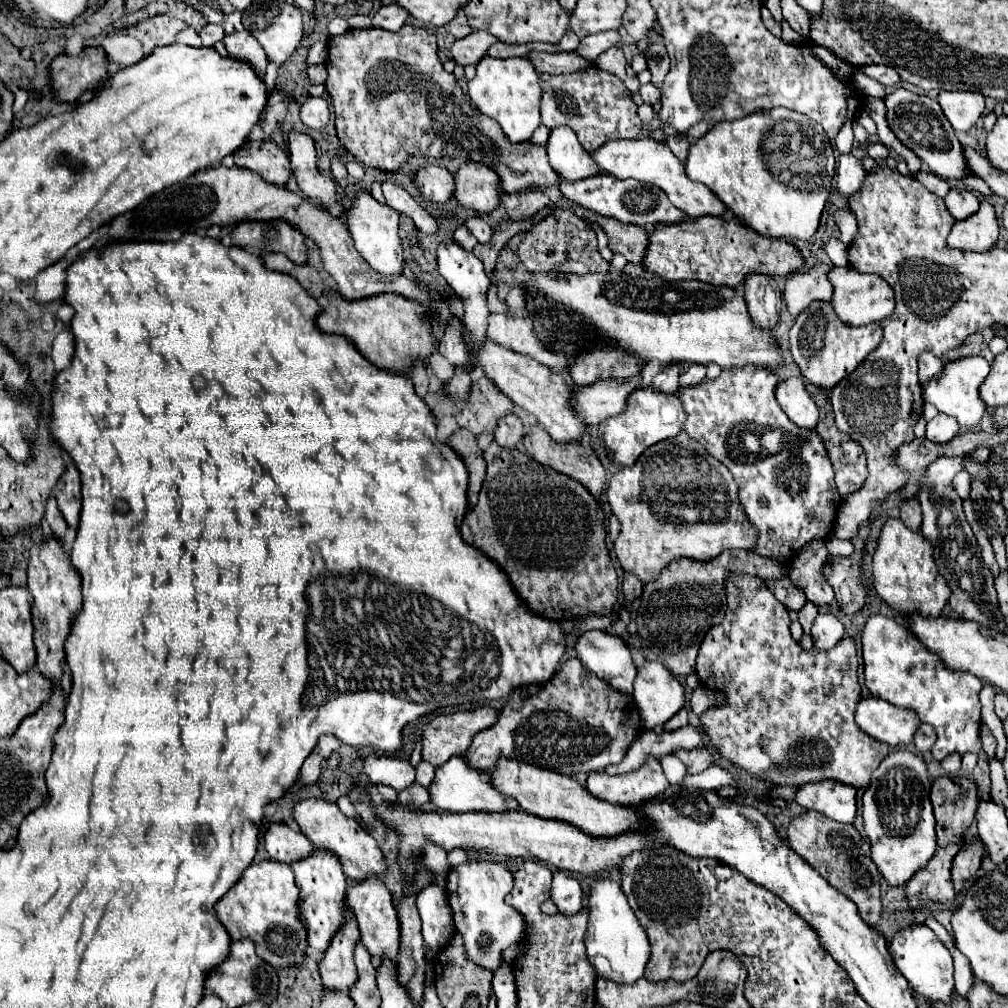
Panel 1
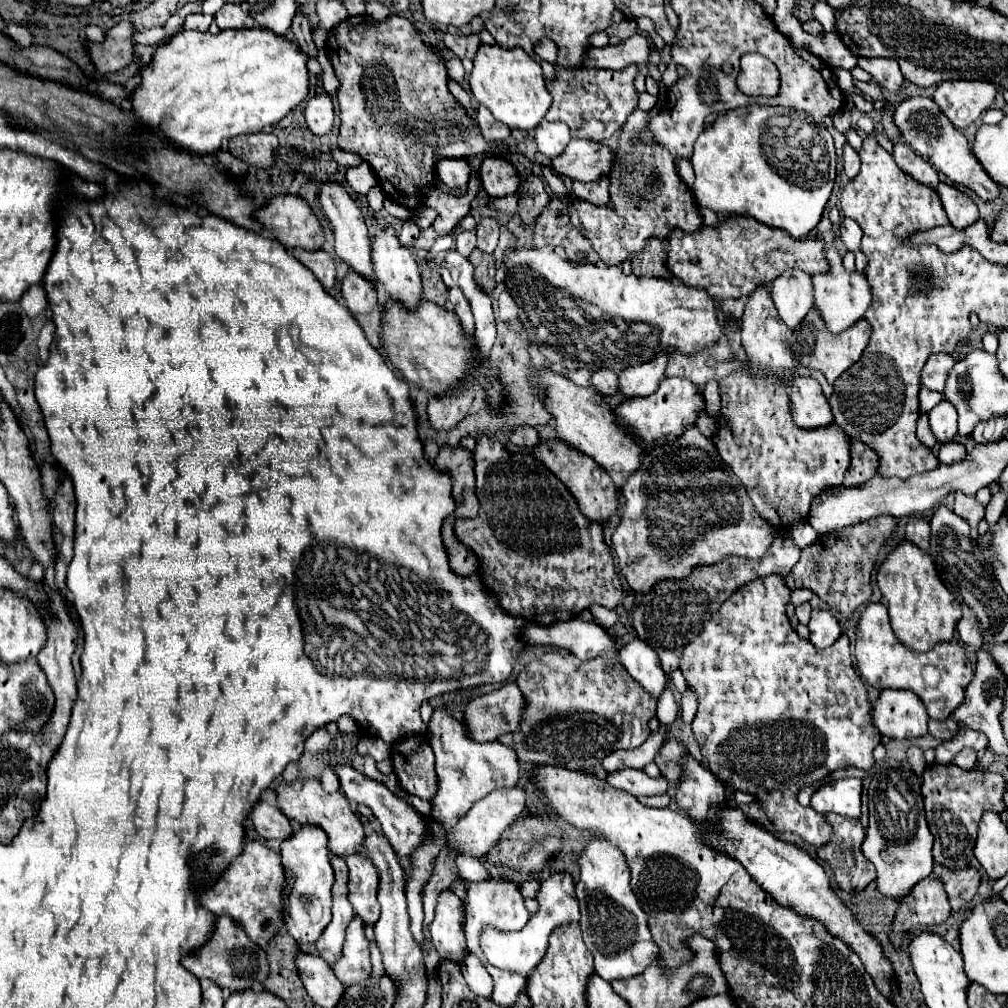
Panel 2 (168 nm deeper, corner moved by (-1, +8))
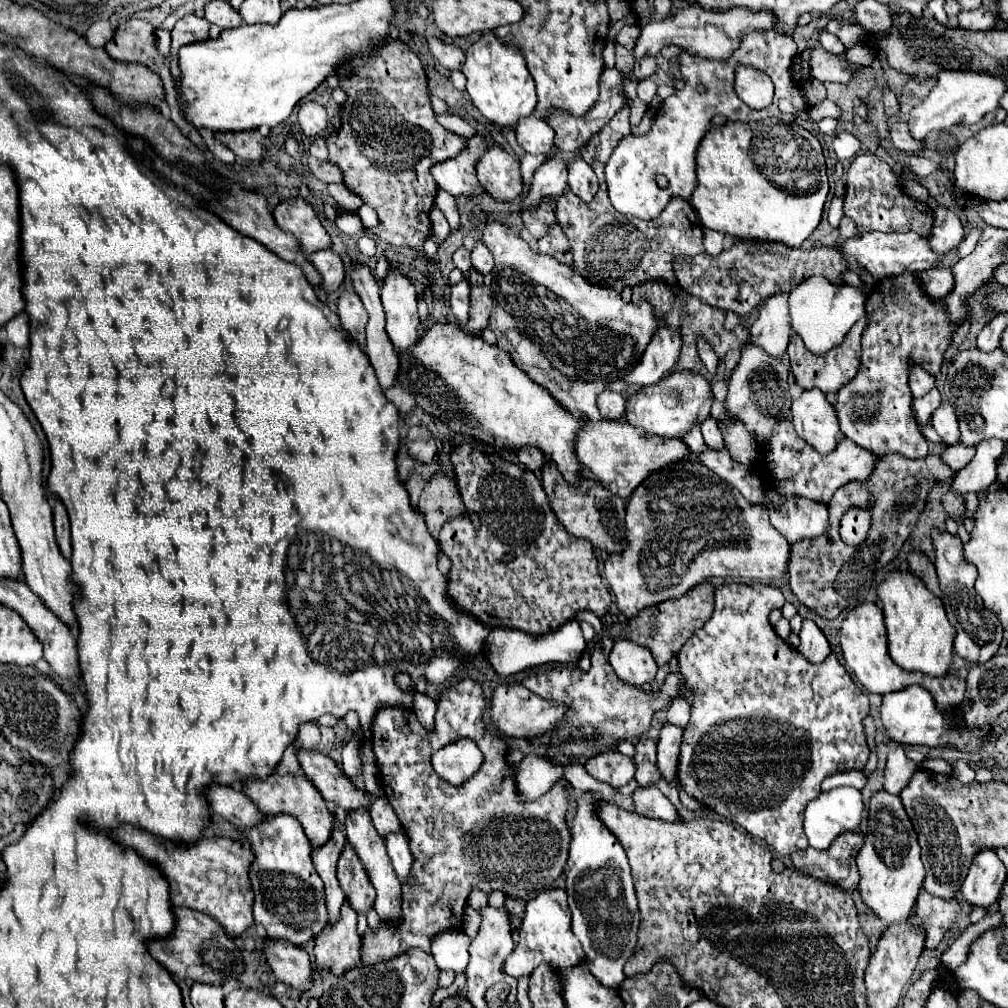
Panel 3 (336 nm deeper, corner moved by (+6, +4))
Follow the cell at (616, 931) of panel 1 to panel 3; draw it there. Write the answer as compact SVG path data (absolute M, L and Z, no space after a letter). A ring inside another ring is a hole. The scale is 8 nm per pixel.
M584 794L576 802L578 806L572 822L566 892L568 906L572 910L572 930L586 954L584 964L588 966L590 974L604 986L618 988L626 978L624 964L638 944L640 912L624 848L594 812L598 800L600 798L594 794Z

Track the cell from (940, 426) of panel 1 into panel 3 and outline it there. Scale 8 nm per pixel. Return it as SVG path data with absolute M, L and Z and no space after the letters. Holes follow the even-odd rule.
M942 402L940 408L934 410L932 426L944 444L956 444L958 442L958 420L956 420L954 408L948 402Z

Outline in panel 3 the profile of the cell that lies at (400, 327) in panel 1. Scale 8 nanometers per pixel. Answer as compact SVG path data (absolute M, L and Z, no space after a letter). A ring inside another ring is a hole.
M434 324L424 330L424 334L412 348L404 352L400 350L398 360L400 360L398 370L400 386L416 398L418 406L426 414L438 418L454 432L478 438L500 450L506 448L516 452L522 446L536 446L544 452L546 458L556 462L558 470L570 484L578 482L580 462L574 452L574 436L582 424L582 418L574 418L570 412L558 406L556 400L542 386L534 384L526 372L514 366L506 350L500 350L498 346L484 342L480 336L466 334L464 330L458 328L458 324Z

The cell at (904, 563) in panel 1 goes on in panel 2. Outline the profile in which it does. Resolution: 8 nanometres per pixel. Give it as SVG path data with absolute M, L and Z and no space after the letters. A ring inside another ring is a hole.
M907 540L901 542L881 564L877 574L877 586L887 598L891 628L905 644L905 648L913 652L929 652L939 642L949 642L955 634L957 620L961 618L961 606L955 596L941 584L937 570L925 552Z

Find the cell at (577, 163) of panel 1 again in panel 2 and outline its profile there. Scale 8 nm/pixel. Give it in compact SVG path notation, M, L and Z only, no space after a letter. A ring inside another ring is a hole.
M543 120L535 128L535 144L537 144L537 150L543 156L547 156L547 158L559 156L565 150L565 146L569 144L569 140L571 140L571 134L569 134L569 126L567 124Z

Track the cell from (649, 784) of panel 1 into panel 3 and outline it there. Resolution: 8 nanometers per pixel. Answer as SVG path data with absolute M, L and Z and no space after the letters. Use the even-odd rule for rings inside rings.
M640 786L632 792L632 800L636 806L636 812L648 818L660 818L666 822L680 820L676 808L670 804L670 800L660 792L658 786Z

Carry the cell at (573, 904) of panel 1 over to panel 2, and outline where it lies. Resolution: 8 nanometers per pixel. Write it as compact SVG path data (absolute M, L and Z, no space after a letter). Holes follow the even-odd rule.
M559 872L549 876L537 896L535 896L539 908L537 914L531 916L531 920L527 922L527 926L519 932L499 932L493 928L487 928L481 936L481 948L485 952L485 958L489 960L489 964L493 964L495 968L501 970L511 970L517 972L525 978L529 978L529 974L535 970L535 966L543 960L547 946L549 946L549 936L563 924L575 924L579 922L579 904L577 904L577 896L575 896L575 882L571 878L571 874L567 872Z

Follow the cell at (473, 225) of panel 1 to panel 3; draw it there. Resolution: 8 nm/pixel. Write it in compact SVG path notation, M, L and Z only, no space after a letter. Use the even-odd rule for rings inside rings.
M476 240L476 246L472 250L472 266L480 272L480 274L488 274L494 268L494 260L490 250L486 248L486 244L482 240Z

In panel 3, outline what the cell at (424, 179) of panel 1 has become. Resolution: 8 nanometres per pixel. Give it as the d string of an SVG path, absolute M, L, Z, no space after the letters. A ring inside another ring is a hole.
M474 134L470 140L476 140L476 146L468 144L468 148L460 152L460 156L434 164L432 168L432 176L436 184L442 190L450 192L452 196L474 198L484 192L476 178L476 162L486 152L486 142L482 134Z

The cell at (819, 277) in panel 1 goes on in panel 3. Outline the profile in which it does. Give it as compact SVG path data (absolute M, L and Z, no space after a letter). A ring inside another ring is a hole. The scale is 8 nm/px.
M778 292L758 306L758 318L750 326L750 340L764 348L770 356L780 358L788 346L790 330L788 294Z

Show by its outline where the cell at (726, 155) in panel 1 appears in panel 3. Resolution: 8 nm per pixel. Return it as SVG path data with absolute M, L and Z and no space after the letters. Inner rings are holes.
M764 120L764 122L726 122L722 126L716 126L712 128L704 138L702 142L698 144L698 150L696 150L696 178L698 178L698 184L690 196L690 202L694 206L694 210L698 212L700 216L700 222L706 226L706 228L712 228L712 230L718 230L718 232L724 232L724 234L732 234L734 238L742 238L742 240L776 240L776 242L784 242L792 248L798 248L814 230L816 226L820 224L820 218L822 218L822 208L824 208L824 202L826 202L826 196L829 193L829 182L826 178L826 164L824 164L824 154L822 154L822 146L818 142L818 138L808 132L806 128L798 126L798 124L786 124L782 120ZM808 174L822 174L816 182L808 182Z

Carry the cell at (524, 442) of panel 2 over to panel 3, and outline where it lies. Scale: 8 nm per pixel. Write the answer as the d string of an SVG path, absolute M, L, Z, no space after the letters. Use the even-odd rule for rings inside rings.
M534 446L534 448L520 448L518 450L518 460L520 464L526 468L526 470L532 470L532 472L538 472L544 464L544 454Z

